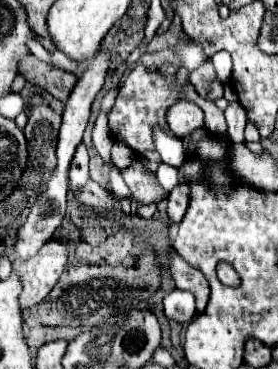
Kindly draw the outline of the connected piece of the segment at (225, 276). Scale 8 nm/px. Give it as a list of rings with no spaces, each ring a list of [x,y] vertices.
[[[220,262],[218,264],[217,276],[222,283],[228,286],[236,287],[241,283],[239,275],[233,267],[226,262]]]

